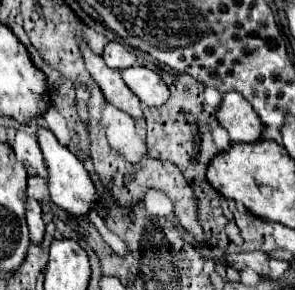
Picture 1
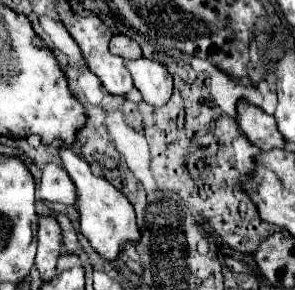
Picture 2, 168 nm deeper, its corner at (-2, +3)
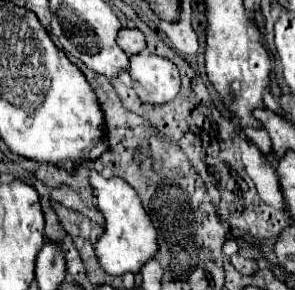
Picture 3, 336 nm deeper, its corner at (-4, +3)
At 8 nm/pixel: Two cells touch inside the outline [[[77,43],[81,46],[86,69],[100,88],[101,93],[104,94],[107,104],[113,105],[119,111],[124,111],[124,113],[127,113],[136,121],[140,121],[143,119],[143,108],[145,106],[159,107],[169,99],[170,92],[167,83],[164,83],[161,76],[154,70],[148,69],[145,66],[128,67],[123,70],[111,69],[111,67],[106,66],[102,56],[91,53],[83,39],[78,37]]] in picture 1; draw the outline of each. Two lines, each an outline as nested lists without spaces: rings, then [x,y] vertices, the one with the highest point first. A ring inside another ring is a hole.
[[[78,37],[77,43],[81,46],[86,69],[104,94],[107,104],[113,105],[119,111],[124,111],[136,121],[142,120],[144,107],[140,99],[122,80],[121,70],[107,67],[102,56],[91,53],[83,39]]]
[[[145,66],[128,67],[121,70],[122,80],[134,95],[140,99],[143,107],[159,107],[169,99],[169,88],[161,76]]]

